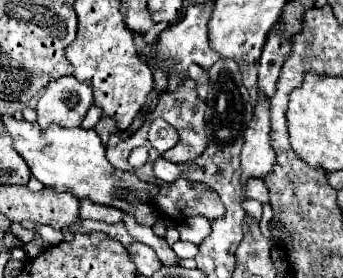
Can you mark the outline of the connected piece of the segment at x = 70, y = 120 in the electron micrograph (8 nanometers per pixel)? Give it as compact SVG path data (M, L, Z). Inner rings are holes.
M62 76L58 80L52 80L38 100L38 124L40 128L48 128L50 124L76 128L82 124L90 106L90 82L78 82L74 76Z

